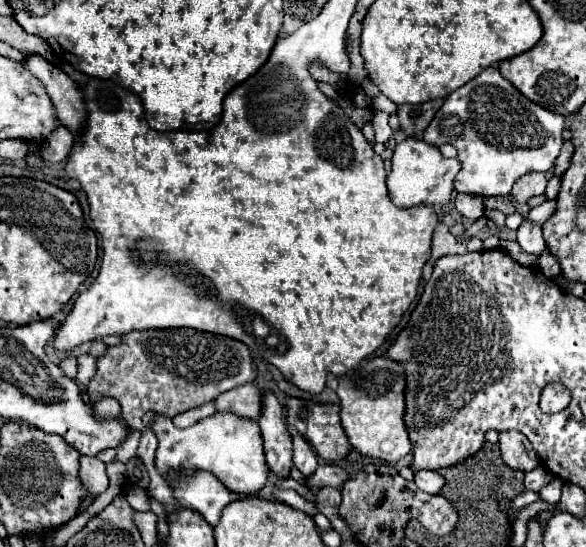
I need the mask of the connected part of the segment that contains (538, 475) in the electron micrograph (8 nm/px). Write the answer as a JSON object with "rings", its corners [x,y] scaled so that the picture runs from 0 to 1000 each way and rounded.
{"rings":[[[918,852],[894,867],[894,888],[901,896],[925,896],[942,874],[945,874],[945,867],[932,852]]]}

